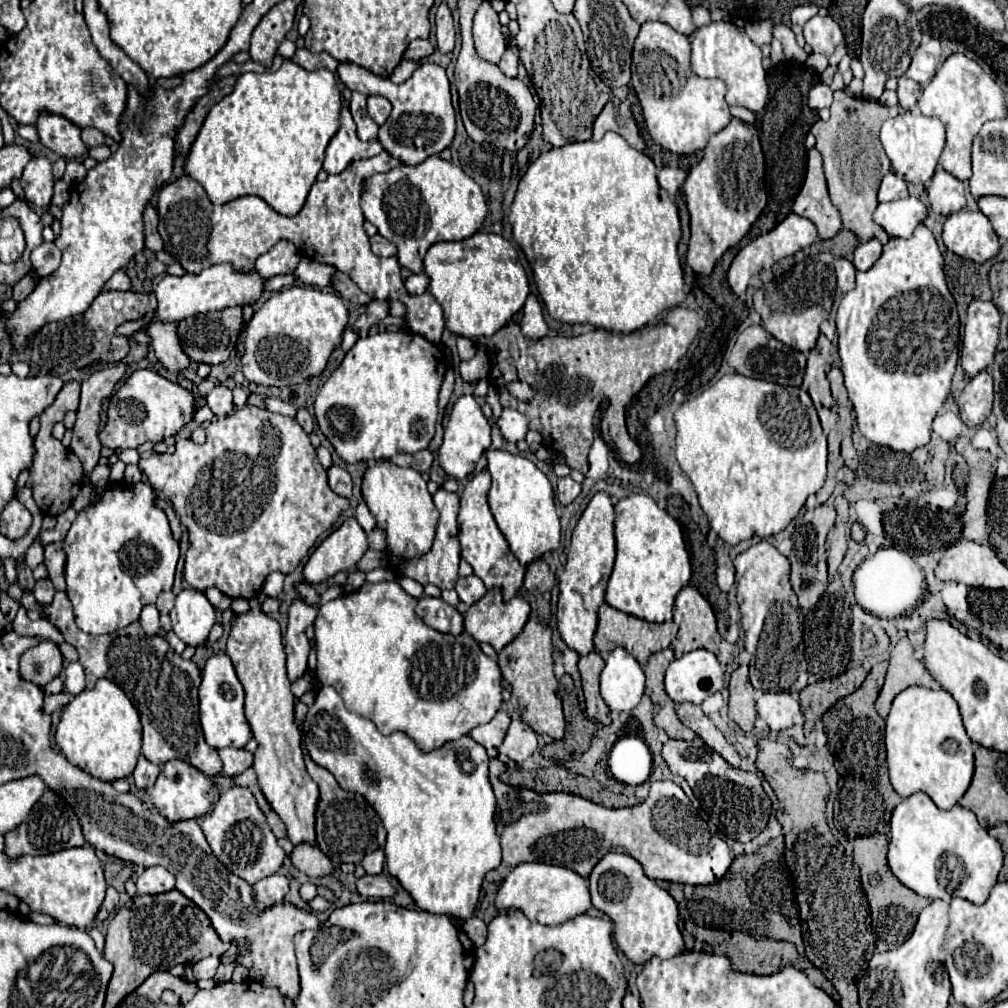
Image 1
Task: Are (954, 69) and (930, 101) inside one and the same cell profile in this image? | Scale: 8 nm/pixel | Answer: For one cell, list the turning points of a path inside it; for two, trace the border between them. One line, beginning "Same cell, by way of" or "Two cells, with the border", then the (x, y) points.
Same cell, by way of (940, 84)

